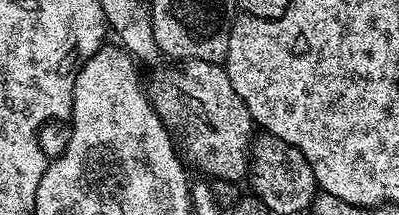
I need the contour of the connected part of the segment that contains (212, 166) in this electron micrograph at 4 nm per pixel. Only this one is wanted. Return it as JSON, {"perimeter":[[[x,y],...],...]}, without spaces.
{"perimeter":[[[183,60],[173,66],[148,80],[150,105],[164,126],[180,137],[185,159],[191,165],[194,163],[203,177],[245,181],[250,171],[250,145],[254,142],[256,125],[252,114],[248,114],[248,106],[244,106],[244,98],[232,90],[225,67],[199,60]]]}

